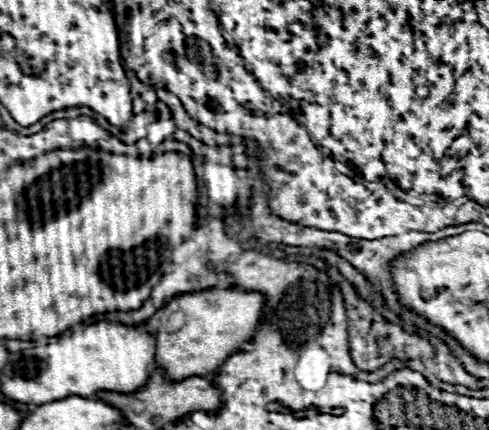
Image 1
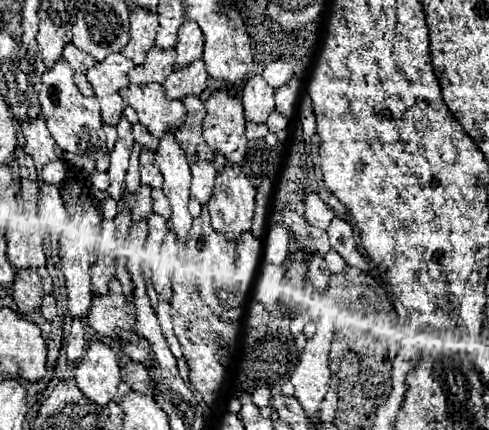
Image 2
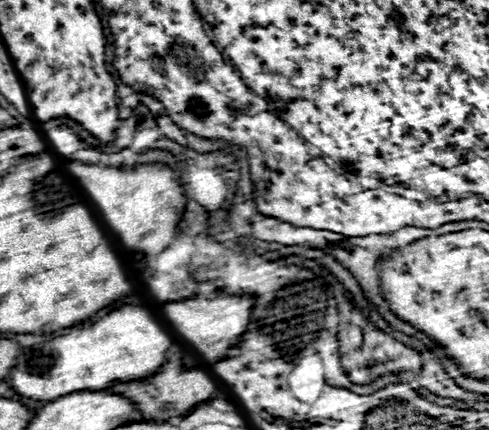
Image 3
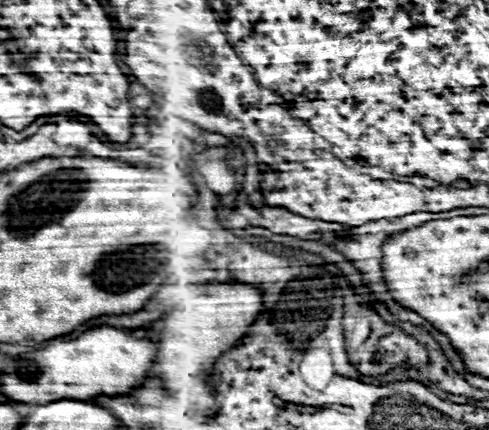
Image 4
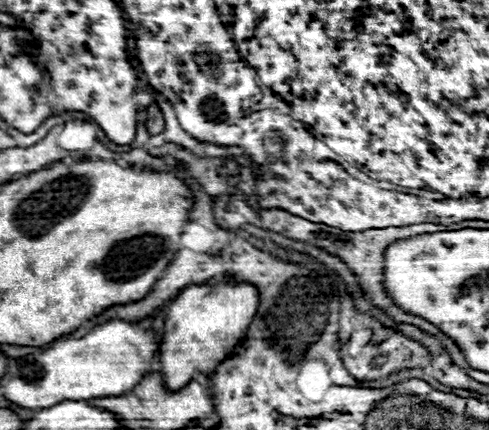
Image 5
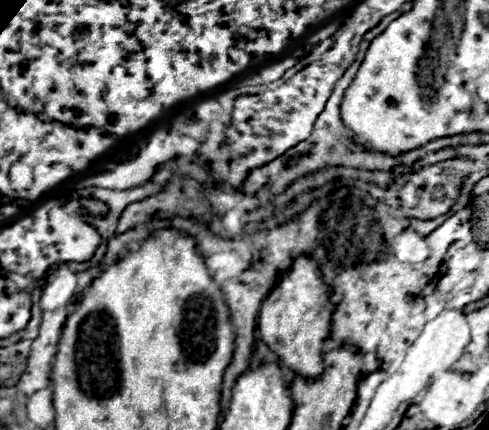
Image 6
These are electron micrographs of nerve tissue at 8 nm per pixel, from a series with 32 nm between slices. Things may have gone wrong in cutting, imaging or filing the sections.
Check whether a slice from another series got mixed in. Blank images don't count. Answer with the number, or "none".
2

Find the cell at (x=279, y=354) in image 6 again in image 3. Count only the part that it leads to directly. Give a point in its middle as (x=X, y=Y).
(x=201, y=331)

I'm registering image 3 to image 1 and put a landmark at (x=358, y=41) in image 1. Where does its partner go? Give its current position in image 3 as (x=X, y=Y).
(x=346, y=38)

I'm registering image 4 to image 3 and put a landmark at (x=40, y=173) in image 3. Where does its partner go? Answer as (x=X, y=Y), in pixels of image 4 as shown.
(x=18, y=188)

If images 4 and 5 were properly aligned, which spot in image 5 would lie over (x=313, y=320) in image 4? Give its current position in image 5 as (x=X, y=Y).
(x=311, y=325)

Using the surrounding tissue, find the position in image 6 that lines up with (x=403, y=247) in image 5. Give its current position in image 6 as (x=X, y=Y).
(x=353, y=107)

